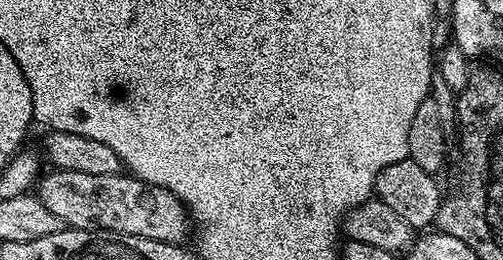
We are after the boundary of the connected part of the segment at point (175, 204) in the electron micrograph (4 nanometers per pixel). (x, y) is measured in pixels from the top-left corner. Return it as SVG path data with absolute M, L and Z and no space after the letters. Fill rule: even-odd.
M52 169L49 172L49 175L47 172L39 180L38 198L42 201L42 205L46 205L46 209L50 209L50 213L54 213L60 219L65 228L78 231L113 231L123 235L146 237L163 243L183 244L185 242L184 234L188 231L190 215L184 202L174 197L174 193L137 179L131 173L107 175L106 173L74 173L59 169Z

